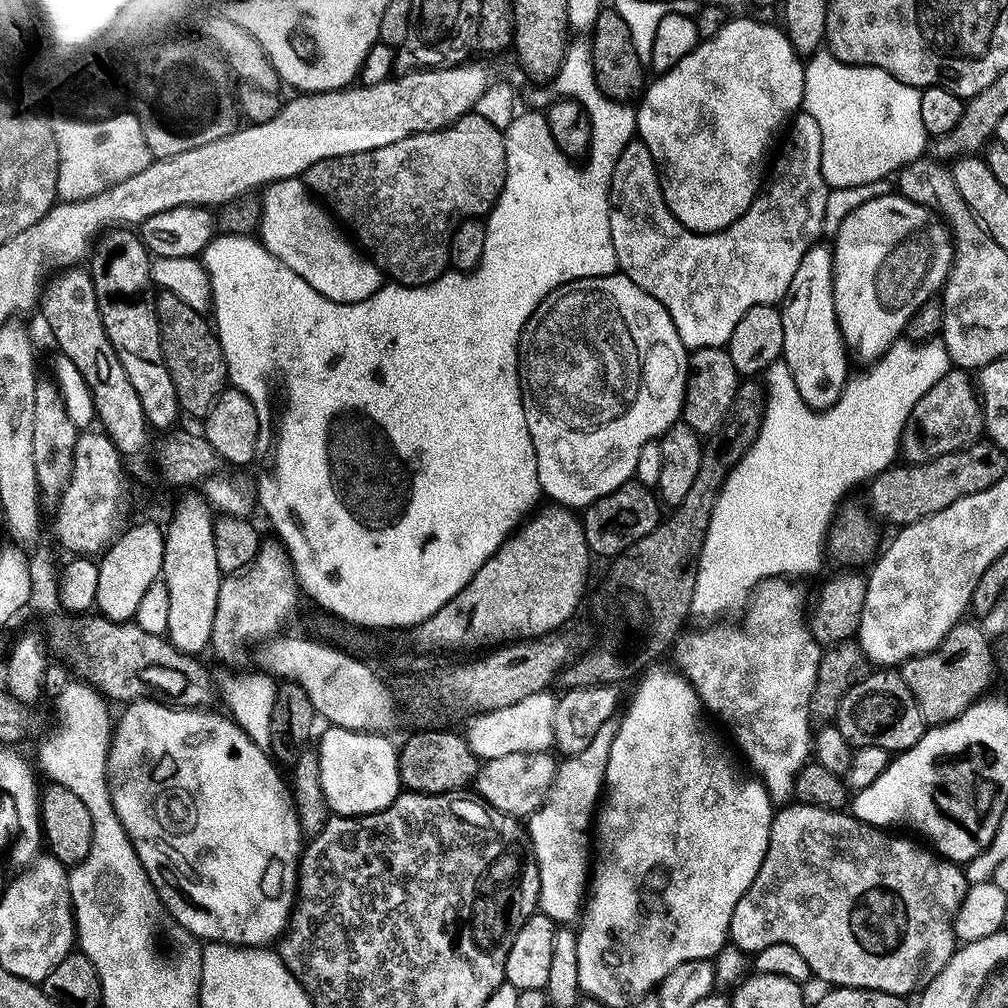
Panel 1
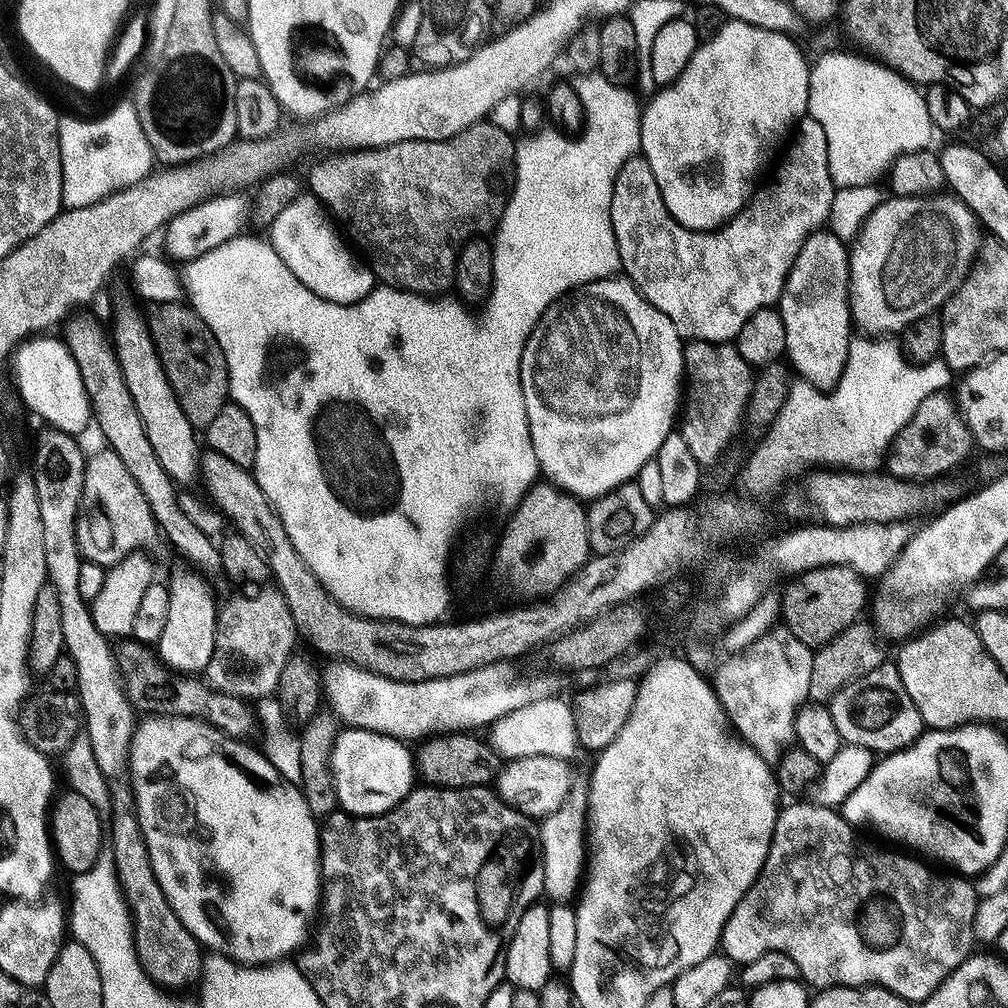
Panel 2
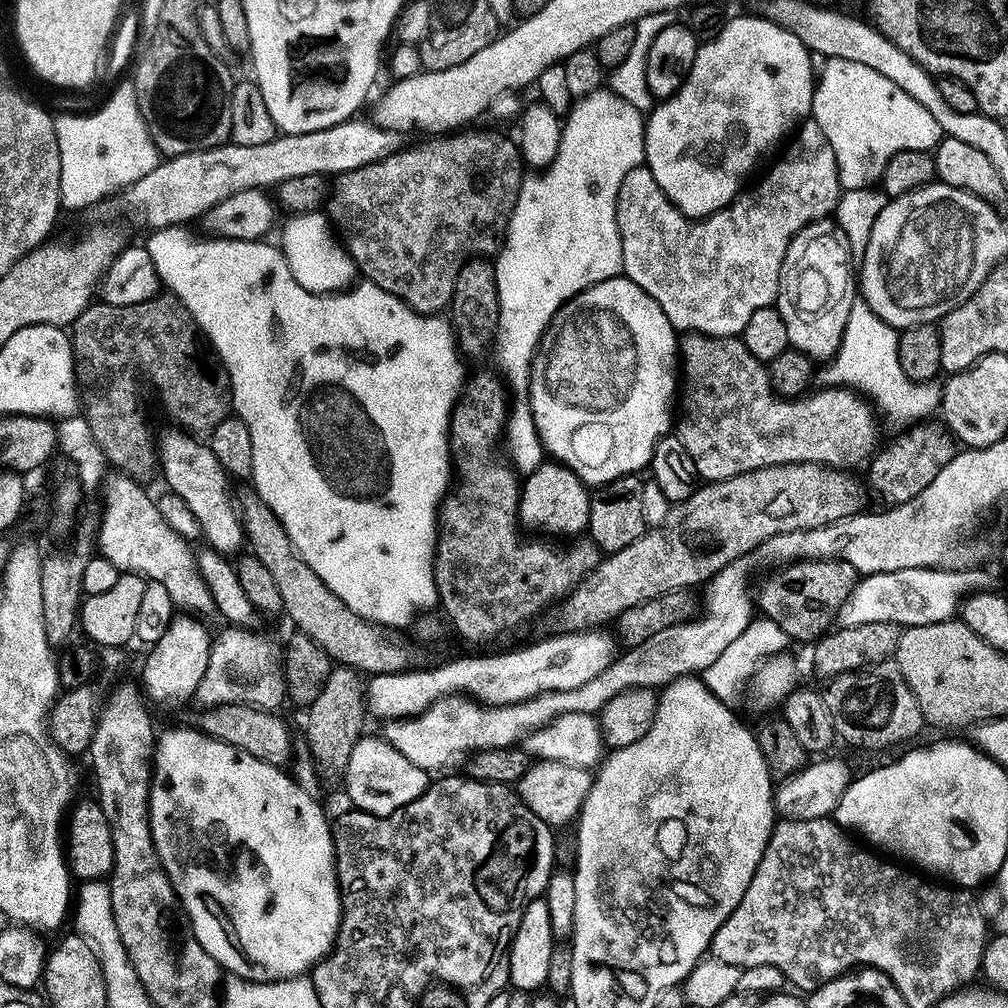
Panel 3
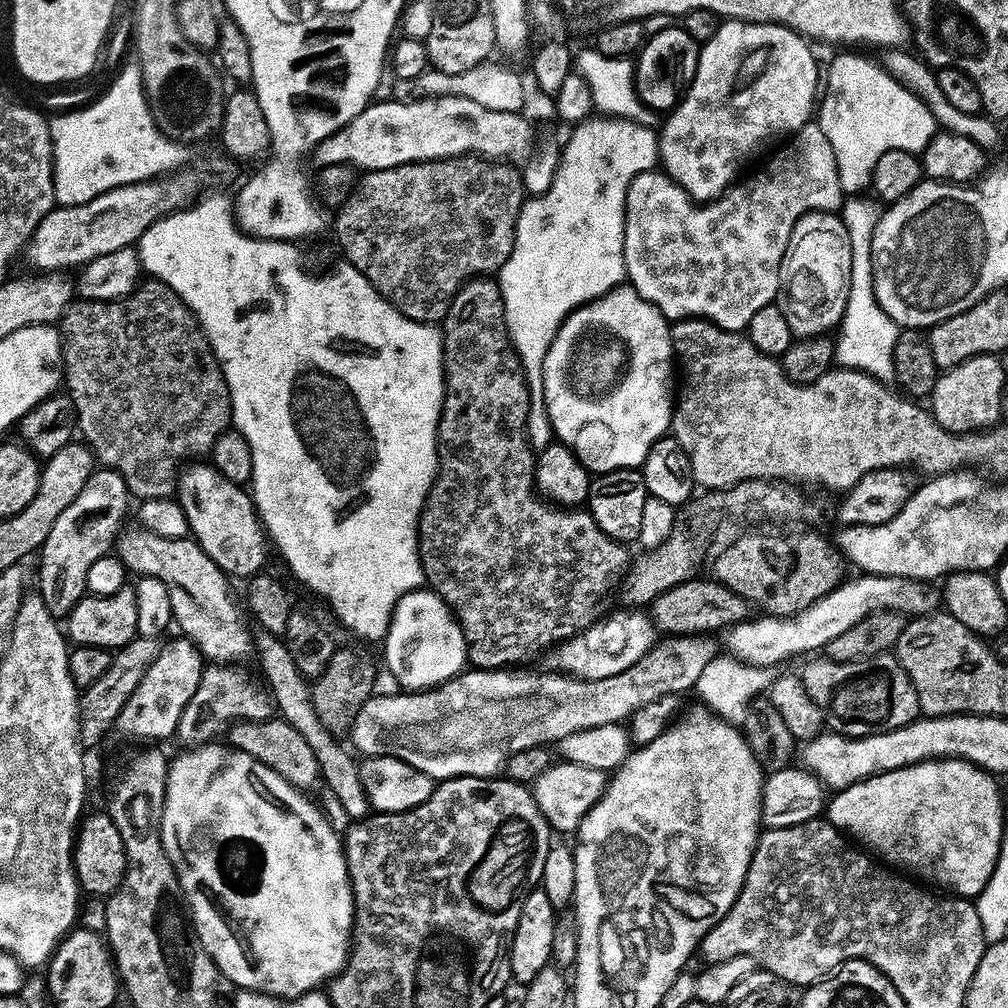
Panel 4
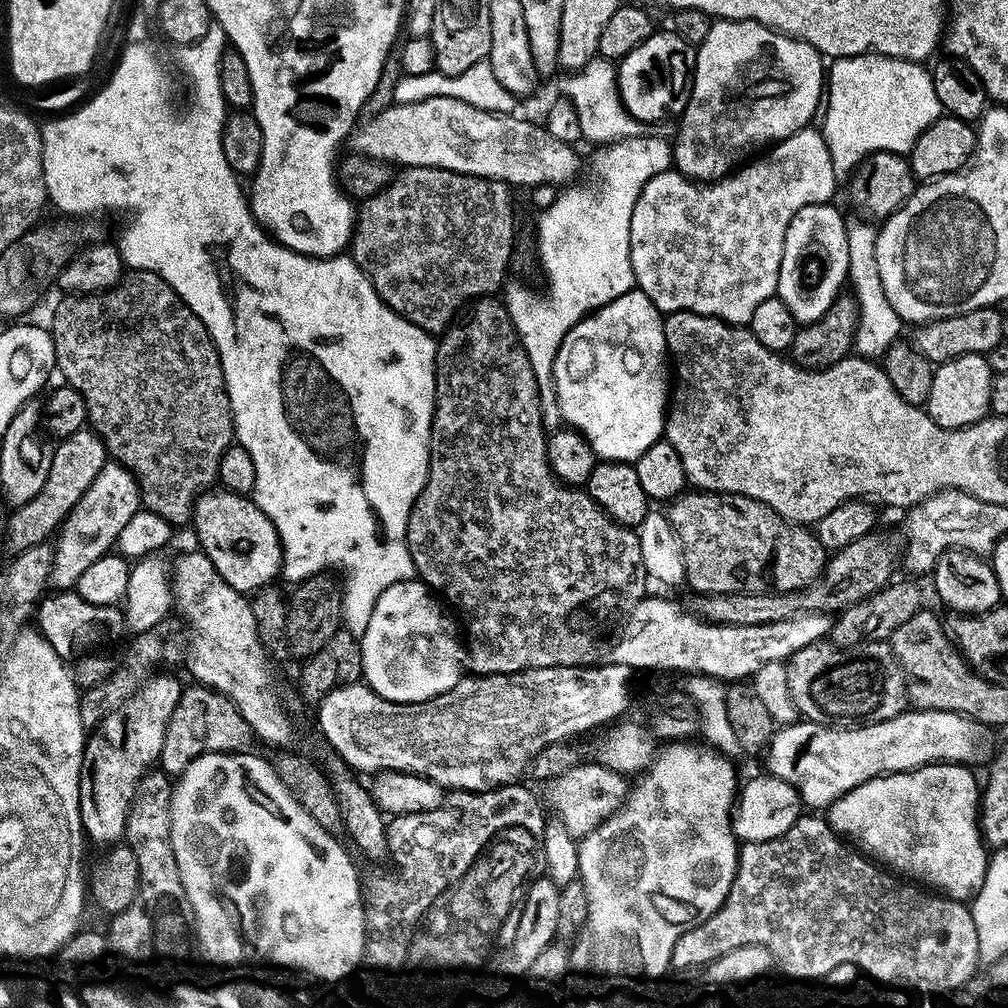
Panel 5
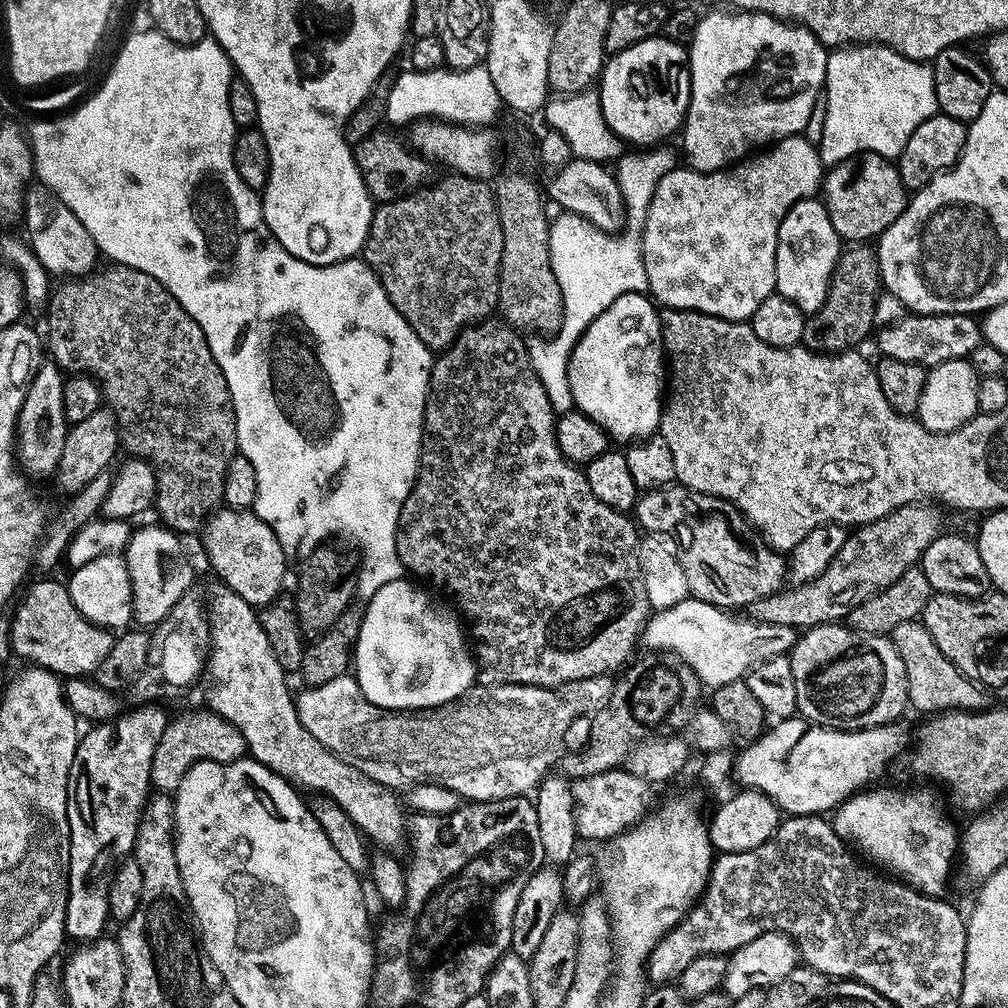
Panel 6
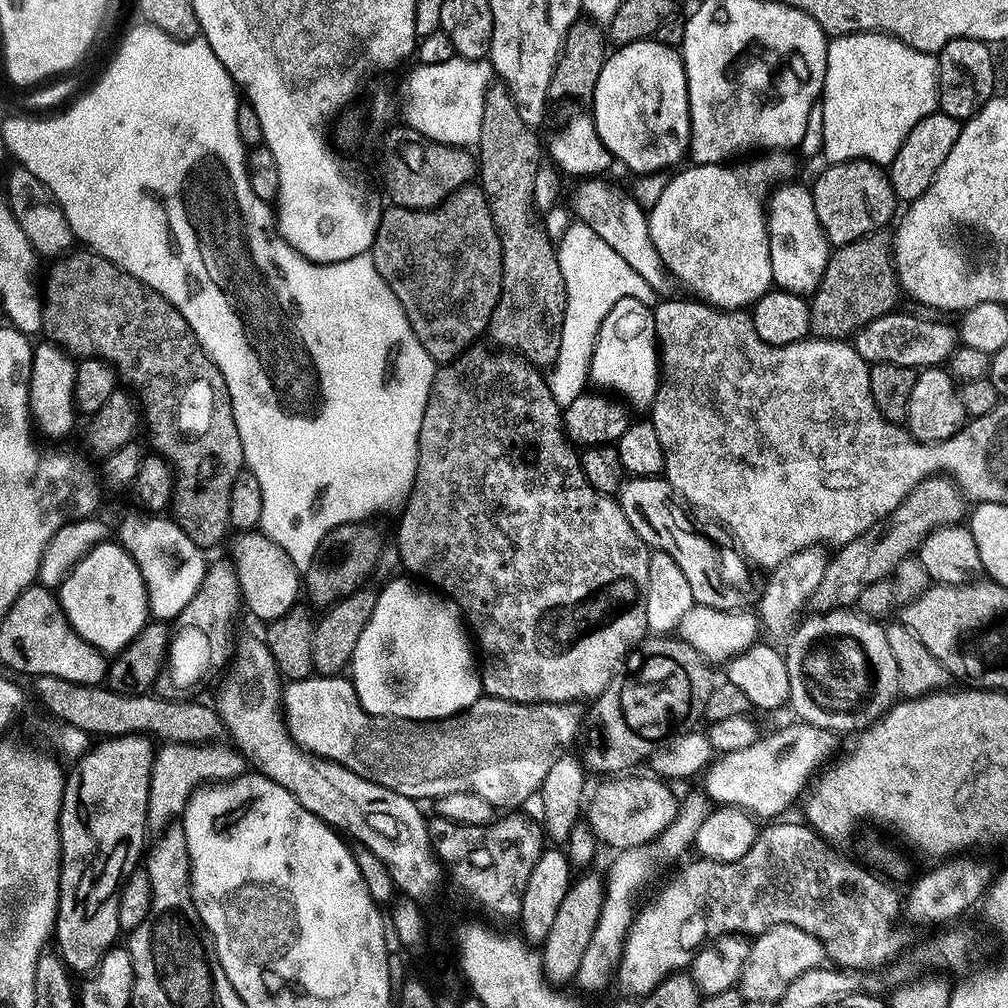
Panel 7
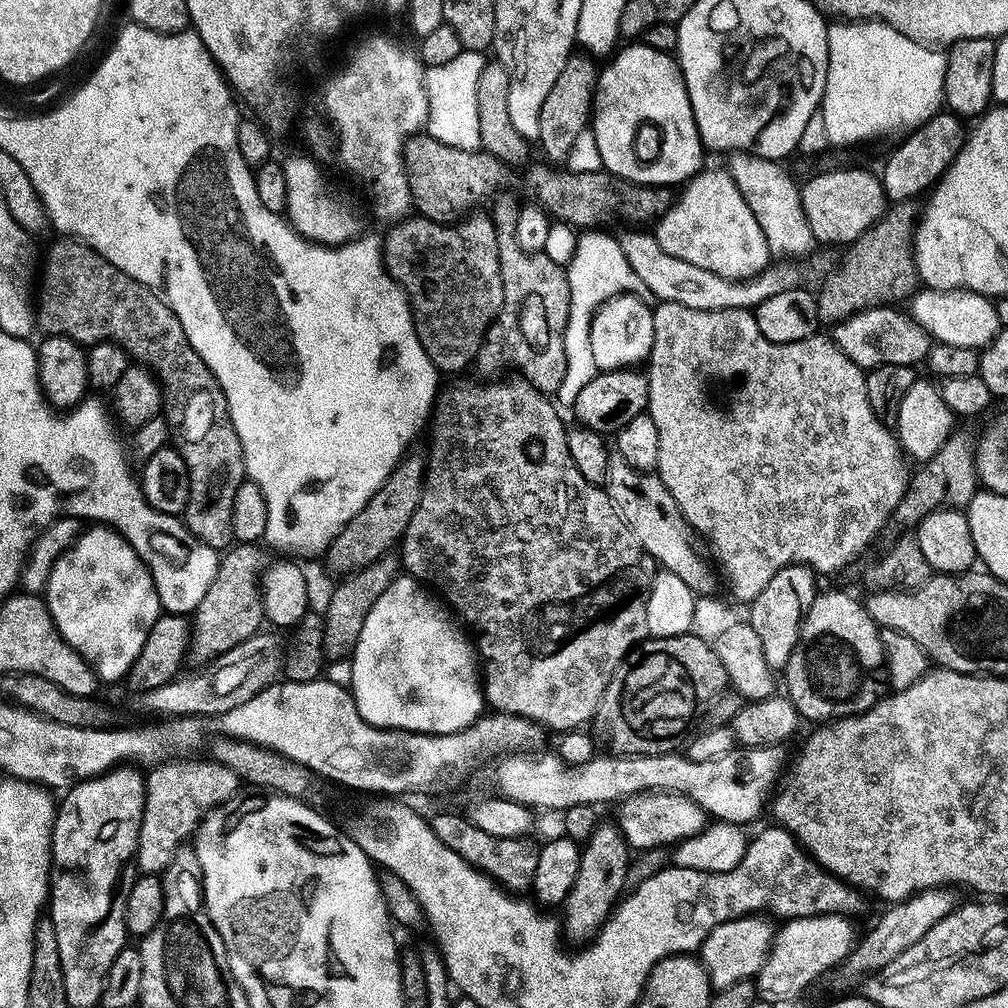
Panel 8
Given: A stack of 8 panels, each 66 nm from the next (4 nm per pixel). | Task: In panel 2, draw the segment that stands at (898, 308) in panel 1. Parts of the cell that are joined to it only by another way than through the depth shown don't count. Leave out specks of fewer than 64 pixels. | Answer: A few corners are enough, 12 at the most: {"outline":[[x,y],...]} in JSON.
{"outline":[[951,194],[892,196],[848,257],[872,338],[935,313],[982,225]]}

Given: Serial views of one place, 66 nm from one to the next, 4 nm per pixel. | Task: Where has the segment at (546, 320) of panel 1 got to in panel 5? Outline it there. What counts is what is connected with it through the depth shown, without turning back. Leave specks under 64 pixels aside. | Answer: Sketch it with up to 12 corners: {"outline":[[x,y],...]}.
{"outline":[[622,294],[554,358],[559,419],[604,462],[664,436],[664,321]]}

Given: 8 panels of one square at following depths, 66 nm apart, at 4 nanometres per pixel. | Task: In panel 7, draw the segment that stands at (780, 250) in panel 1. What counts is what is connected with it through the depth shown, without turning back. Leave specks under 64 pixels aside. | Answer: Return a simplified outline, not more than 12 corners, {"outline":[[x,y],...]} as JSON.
{"outline":[[788,150],[681,167],[651,201],[661,262],[703,303],[773,287],[766,193]]}

